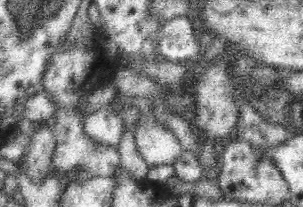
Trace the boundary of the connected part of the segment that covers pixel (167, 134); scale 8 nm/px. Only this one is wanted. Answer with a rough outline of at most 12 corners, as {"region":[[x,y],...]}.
{"region":[[150,112],[134,131],[150,165],[174,164],[180,141]]}

